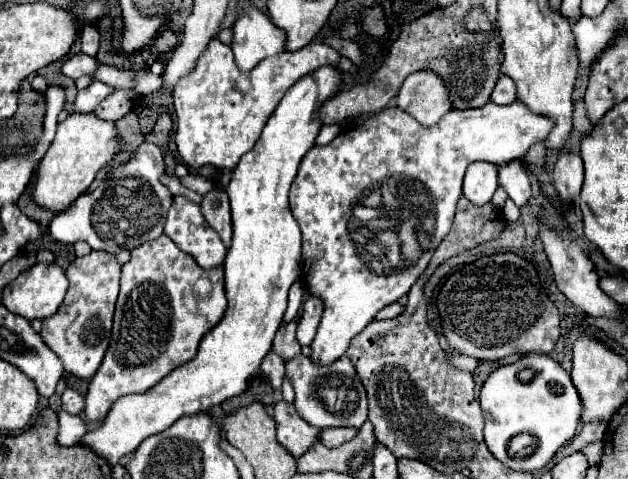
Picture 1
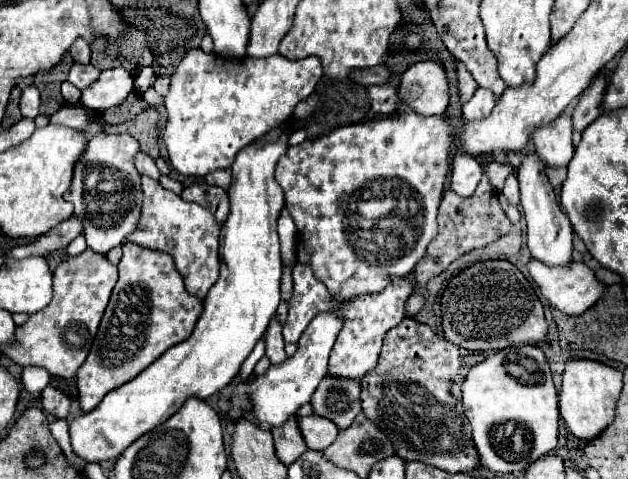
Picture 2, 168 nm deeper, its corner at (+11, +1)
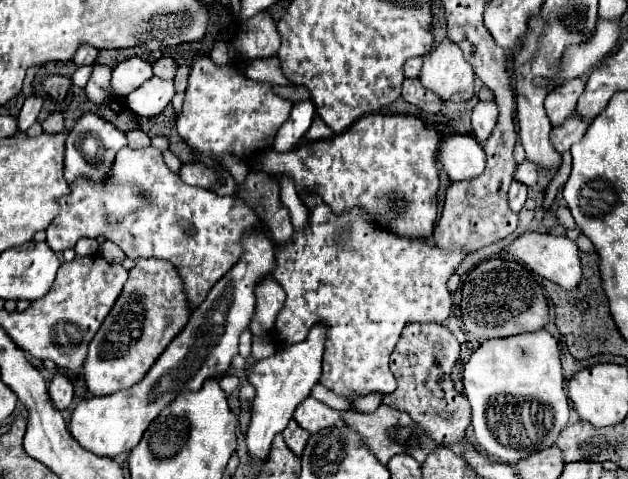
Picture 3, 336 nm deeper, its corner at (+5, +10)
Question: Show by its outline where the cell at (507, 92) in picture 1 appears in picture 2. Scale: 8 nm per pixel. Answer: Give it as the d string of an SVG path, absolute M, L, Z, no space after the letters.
M478 88L474 98L470 98L464 106L462 106L462 112L464 112L464 118L466 120L480 120L480 118L486 118L492 108L496 104L496 98L492 98L492 92L490 90L484 90L484 88Z

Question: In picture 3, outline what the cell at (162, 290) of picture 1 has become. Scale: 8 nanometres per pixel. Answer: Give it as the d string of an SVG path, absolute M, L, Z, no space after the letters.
M136 259L128 281L116 299L112 311L90 341L84 361L84 379L92 395L112 395L138 383L168 343L186 327L190 319L190 303L184 297L184 285L178 269L162 259Z

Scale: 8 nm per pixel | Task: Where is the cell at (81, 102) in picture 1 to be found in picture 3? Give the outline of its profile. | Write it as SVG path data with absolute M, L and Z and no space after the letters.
M130 57L112 69L110 93L126 97L152 77L152 65L140 57Z

